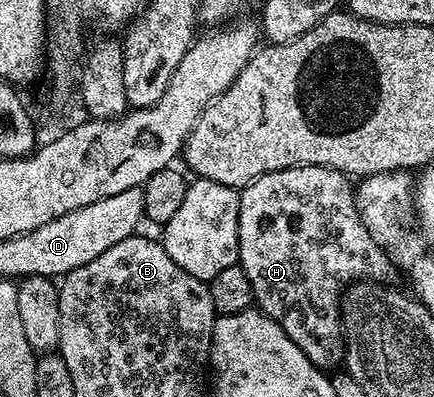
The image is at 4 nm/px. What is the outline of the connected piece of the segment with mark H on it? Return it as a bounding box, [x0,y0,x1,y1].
[238,167,398,370]

